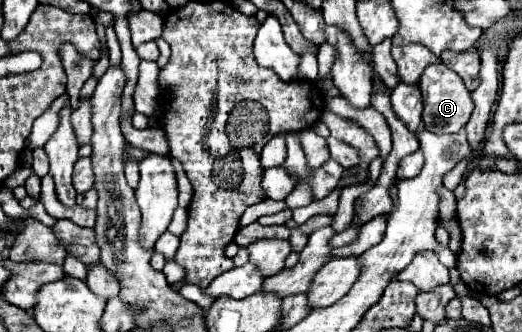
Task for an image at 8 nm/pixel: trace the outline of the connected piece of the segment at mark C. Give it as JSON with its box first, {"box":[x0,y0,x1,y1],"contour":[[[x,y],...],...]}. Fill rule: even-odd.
{"box":[419,62,475,134],"contour":[[[437,62],[437,64],[425,68],[425,72],[419,80],[419,88],[423,92],[423,106],[425,106],[423,108],[423,126],[427,130],[431,130],[435,134],[453,134],[453,132],[459,132],[467,124],[467,120],[475,108],[475,104],[471,100],[471,92],[465,88],[463,80],[453,70],[449,70],[443,62]]]}

